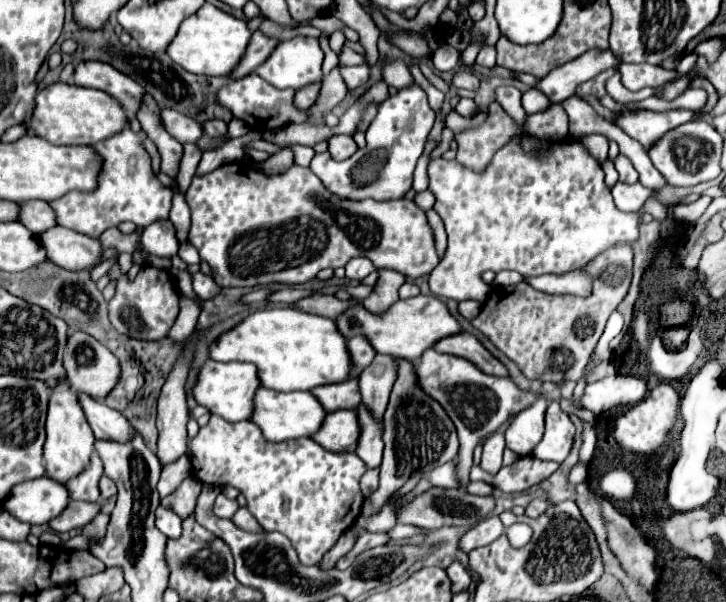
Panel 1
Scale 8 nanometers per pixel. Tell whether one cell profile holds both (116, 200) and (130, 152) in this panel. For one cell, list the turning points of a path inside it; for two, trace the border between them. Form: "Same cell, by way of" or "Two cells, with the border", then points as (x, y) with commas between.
Same cell, by way of (123, 161)

